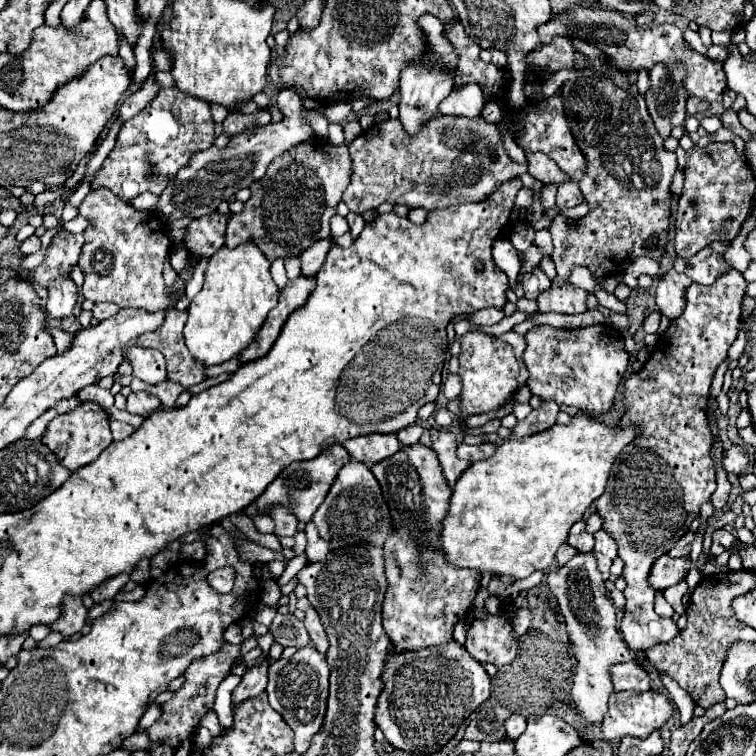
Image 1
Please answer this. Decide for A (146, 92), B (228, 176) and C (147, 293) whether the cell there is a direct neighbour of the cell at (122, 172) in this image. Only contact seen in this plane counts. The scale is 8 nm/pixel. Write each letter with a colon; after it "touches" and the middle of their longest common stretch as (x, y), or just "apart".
A: touches (142, 109)
B: touches (183, 167)
C: touches (113, 192)

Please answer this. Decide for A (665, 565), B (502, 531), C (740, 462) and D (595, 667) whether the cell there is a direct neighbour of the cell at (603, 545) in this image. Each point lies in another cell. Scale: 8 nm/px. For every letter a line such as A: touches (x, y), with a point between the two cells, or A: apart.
A: apart
B: apart
C: apart
D: touches (597, 565)

